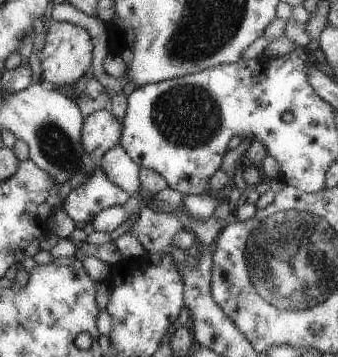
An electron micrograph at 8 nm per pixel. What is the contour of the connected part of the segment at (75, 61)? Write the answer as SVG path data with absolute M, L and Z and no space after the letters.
M53 21L49 27L45 45L40 51L42 68L41 82L47 87L74 87L90 71L92 64L93 39L87 29L68 21Z

